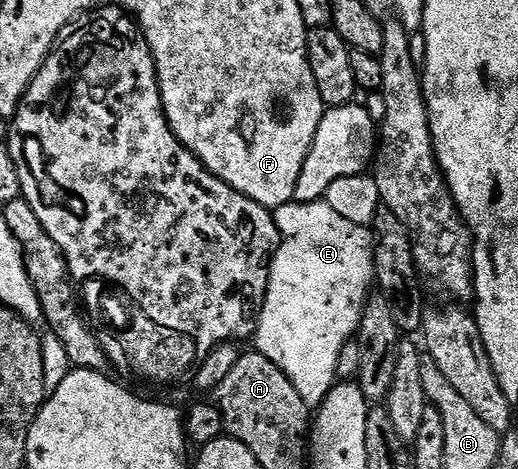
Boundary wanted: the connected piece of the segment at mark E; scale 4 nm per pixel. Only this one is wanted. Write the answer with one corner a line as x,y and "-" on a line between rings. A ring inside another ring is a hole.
295,202
283,204
281,208
275,209
274,215
276,225
280,231
280,243
277,244
272,257
272,267
268,269
268,289
264,295
264,304
260,307
260,319
256,322
256,331
254,333
256,344
254,344
254,348
255,351
261,352
266,358
270,358
270,362
274,362
274,366
278,366
278,370
282,370
282,374
286,374
286,378
290,378
290,382
294,382
298,394
302,394
302,402
306,402
309,409
316,410
319,409
320,403
324,401
333,384
337,383
336,367
338,366
338,354
341,353
342,346
357,335
360,327
364,304
374,288
376,246
371,231
365,225
355,224
347,220
347,218
341,218
336,211
330,210
330,206
323,202
315,204
297,204

